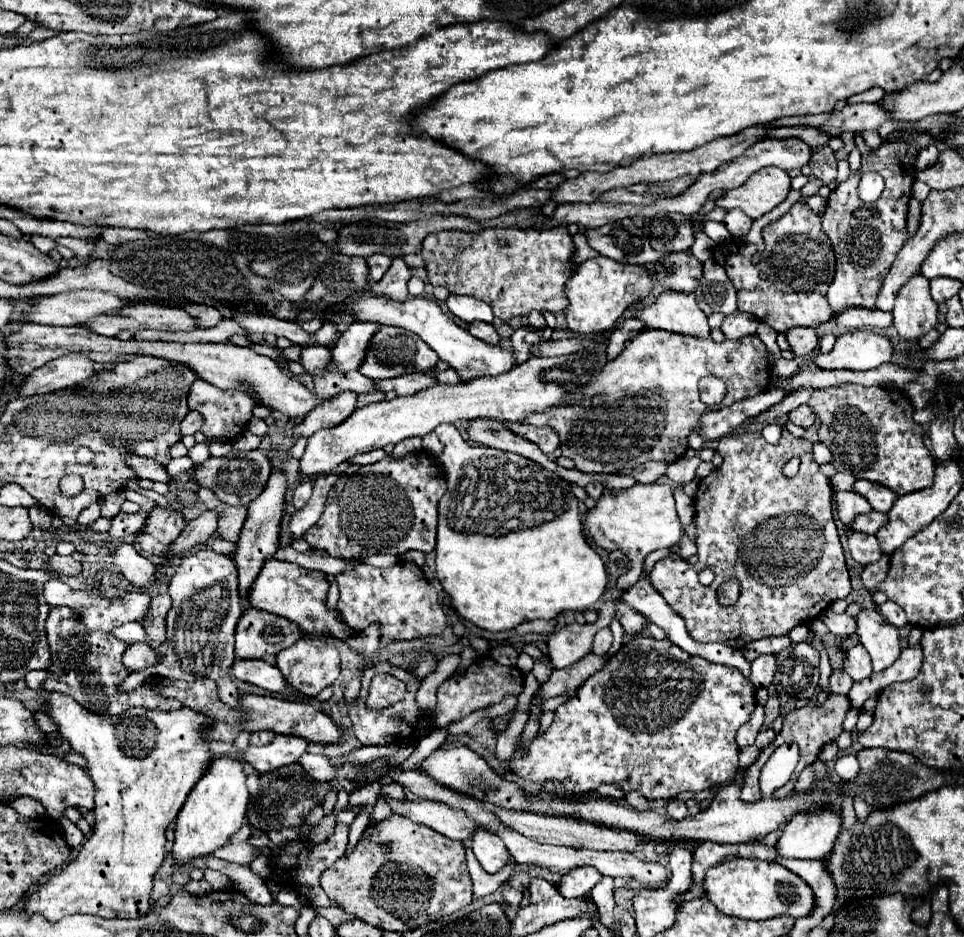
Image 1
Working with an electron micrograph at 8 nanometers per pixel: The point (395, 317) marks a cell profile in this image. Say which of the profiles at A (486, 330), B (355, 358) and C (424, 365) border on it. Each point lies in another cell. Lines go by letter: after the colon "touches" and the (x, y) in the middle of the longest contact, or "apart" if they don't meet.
A: touches (481, 339)
B: touches (370, 321)
C: touches (416, 335)

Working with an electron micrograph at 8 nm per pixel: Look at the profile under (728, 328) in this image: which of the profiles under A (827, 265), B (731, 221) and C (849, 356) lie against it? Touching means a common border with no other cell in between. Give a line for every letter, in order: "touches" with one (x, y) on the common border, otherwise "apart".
A: touches (749, 314)
B: apart
C: apart

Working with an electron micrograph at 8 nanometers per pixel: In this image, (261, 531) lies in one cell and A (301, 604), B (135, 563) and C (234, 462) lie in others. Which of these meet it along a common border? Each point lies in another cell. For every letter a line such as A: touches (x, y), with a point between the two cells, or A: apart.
A: touches (254, 580)
B: apart
C: touches (262, 490)

